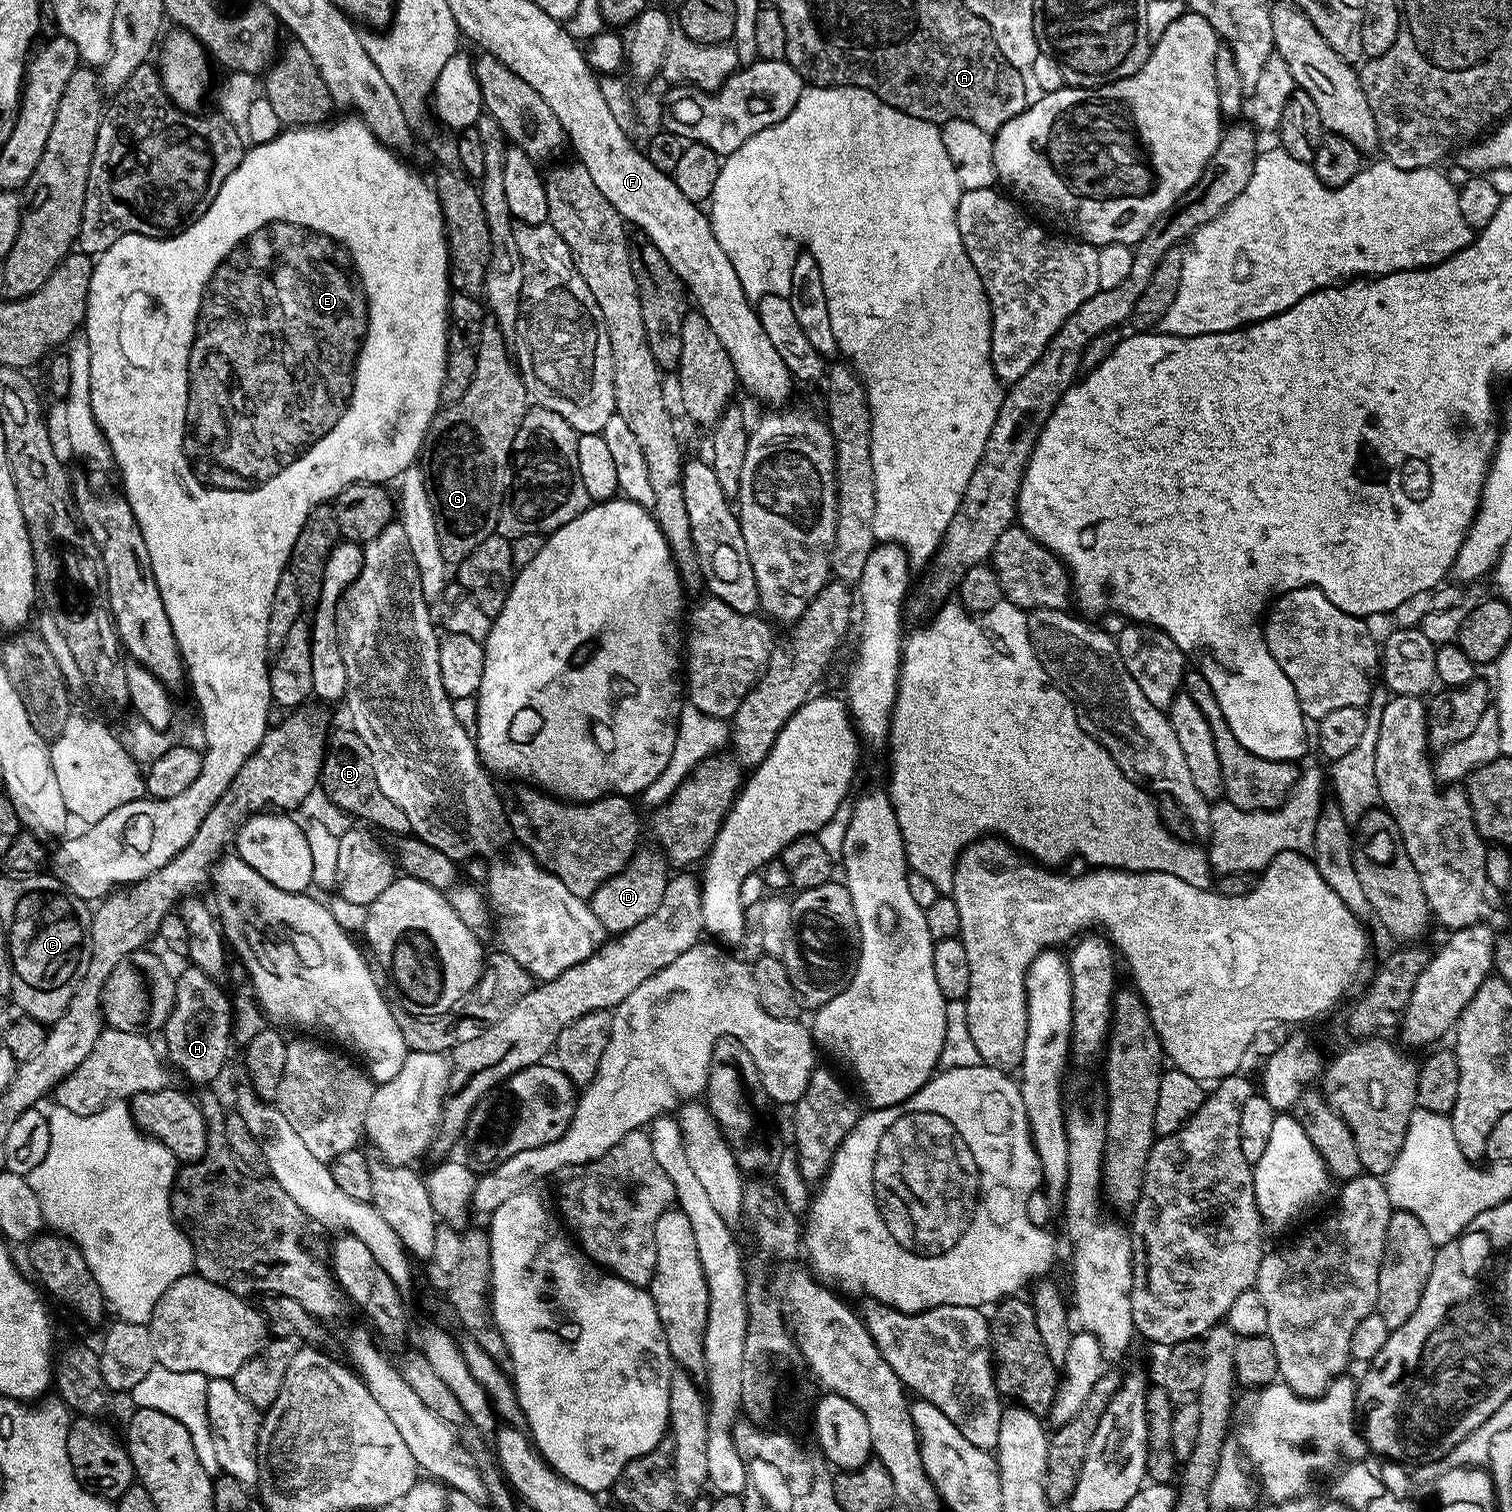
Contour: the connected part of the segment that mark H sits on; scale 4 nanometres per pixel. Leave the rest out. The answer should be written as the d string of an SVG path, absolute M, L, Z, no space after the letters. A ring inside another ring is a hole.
M186 966L181 973L178 972L176 976L176 984L175 984L175 1006L171 1008L170 1018L167 1019L167 1022L164 1023L164 1027L162 1029L162 1037L164 1036L164 1044L166 1046L166 1050L168 1052L167 1059L169 1063L171 1062L183 1072L183 1074L192 1082L196 1084L204 1084L200 1086L206 1086L208 1082L214 1081L220 1074L228 1056L228 1050L230 1046L232 1047L232 1026L234 1023L234 1013L232 1011L232 1003L228 994L219 987L220 984L213 978L206 975L201 969L195 968L193 966Z

